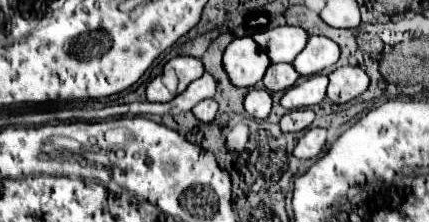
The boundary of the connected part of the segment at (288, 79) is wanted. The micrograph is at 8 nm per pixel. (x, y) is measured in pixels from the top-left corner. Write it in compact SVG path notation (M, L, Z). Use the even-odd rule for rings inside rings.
M277 63L277 65L271 65L263 77L263 85L269 89L269 91L285 91L289 87L293 87L299 79L299 73L295 71L293 65L287 65L287 63Z

